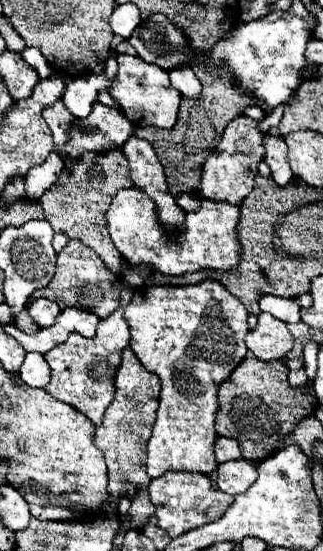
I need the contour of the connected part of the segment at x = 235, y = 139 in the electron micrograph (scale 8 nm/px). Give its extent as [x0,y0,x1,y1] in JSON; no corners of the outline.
[198,115,264,205]

